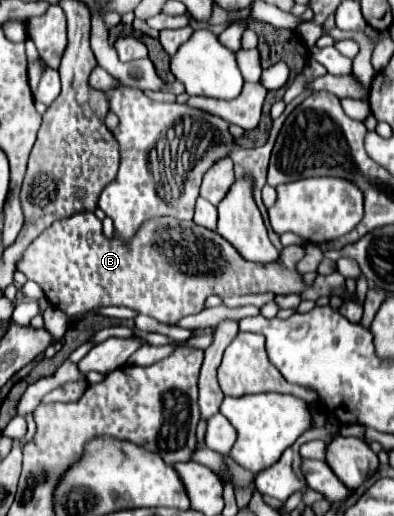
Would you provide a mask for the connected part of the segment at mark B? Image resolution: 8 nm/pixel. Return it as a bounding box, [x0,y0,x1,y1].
[18,211,306,325]

